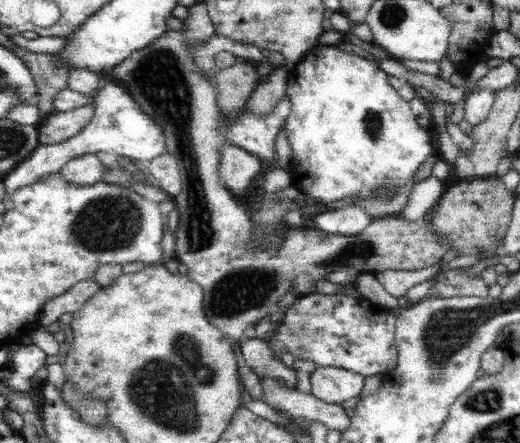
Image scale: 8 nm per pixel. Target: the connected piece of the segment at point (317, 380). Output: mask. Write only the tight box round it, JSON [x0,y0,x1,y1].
[311,367,365,404]

